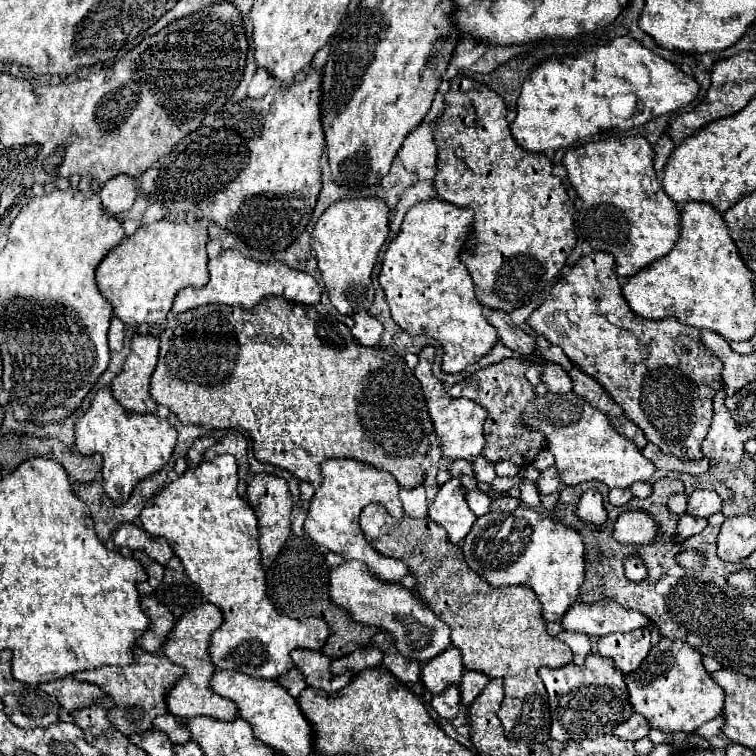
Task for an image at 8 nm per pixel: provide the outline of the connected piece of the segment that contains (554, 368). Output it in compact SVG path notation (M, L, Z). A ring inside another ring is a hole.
M540 360L542 364L542 372L540 372L540 380L548 386L548 392L554 392L554 394L564 394L564 392L570 392L572 390L572 380L570 376L564 372L562 366L558 364L548 364L546 360Z

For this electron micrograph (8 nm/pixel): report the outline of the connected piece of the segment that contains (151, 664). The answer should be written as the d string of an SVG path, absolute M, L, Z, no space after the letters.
M136 648L136 662L124 666L124 668L96 668L88 672L74 672L72 678L96 684L110 696L114 702L114 708L108 710L108 722L118 728L124 736L130 736L134 732L150 730L156 716L166 714L166 692L184 676L184 670L176 664L172 664L164 654L150 654L142 648Z

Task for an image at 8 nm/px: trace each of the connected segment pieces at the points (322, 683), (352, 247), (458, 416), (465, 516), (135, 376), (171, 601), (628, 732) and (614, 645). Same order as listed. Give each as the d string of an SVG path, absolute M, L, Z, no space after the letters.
M294 650L290 654L294 666L302 672L304 682L312 688L320 688L328 694L338 692L352 680L352 674L340 674L332 676L330 674L330 658L324 656L322 652L312 652L312 650Z
M342 198L330 204L314 224L310 246L316 252L318 268L322 272L330 300L340 314L352 316L354 312L368 310L374 302L370 274L376 264L376 256L388 236L388 216L390 210L384 206L384 200Z
M424 346L418 354L420 362L418 366L414 368L414 376L418 378L420 386L422 386L422 392L424 392L424 400L426 400L426 408L428 408L428 414L432 418L432 426L434 426L434 432L438 434L440 438L440 448L442 448L442 458L444 460L468 460L468 462L474 462L482 448L484 448L484 434L482 434L482 424L486 420L486 410L472 402L472 400L464 400L464 398L450 398L442 386L440 380L434 378L432 374L432 360L434 360L434 354L436 350L432 346Z
M450 478L444 486L440 486L436 500L428 508L428 518L448 532L448 540L452 544L462 544L476 520L476 514L468 508L464 496L466 490L460 480Z
M136 334L130 344L130 356L120 374L112 380L116 400L132 412L156 412L158 404L150 398L150 376L158 360L158 340L154 336Z
M176 556L164 564L164 578L154 590L154 596L174 614L174 618L180 618L184 612L204 602L200 588L184 574L184 568Z
M632 714L624 724L618 724L612 734L618 736L620 740L628 740L628 742L634 742L634 740L640 740L640 738L646 738L650 732L648 728L648 722L638 716L638 714Z
M638 628L636 632L626 634L608 634L602 636L596 644L598 656L610 658L618 670L624 674L636 670L650 650L650 630Z

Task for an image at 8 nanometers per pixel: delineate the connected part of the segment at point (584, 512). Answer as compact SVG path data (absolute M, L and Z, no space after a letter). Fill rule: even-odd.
M586 490L578 500L574 514L584 524L592 524L598 530L602 530L606 524L606 508L602 504L602 494L598 490Z

